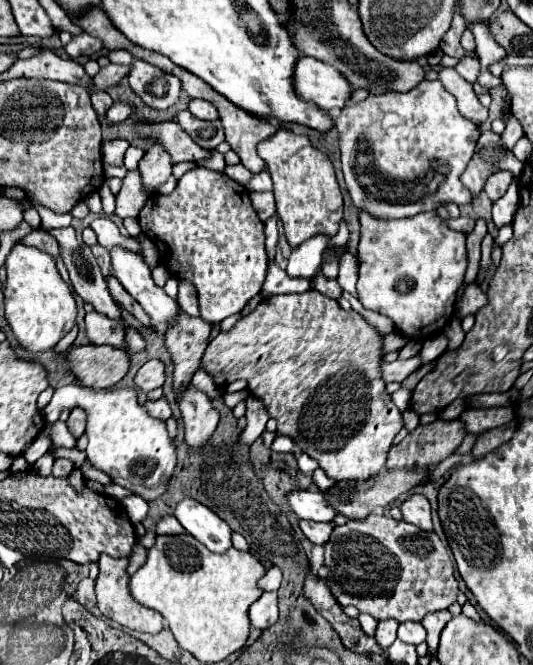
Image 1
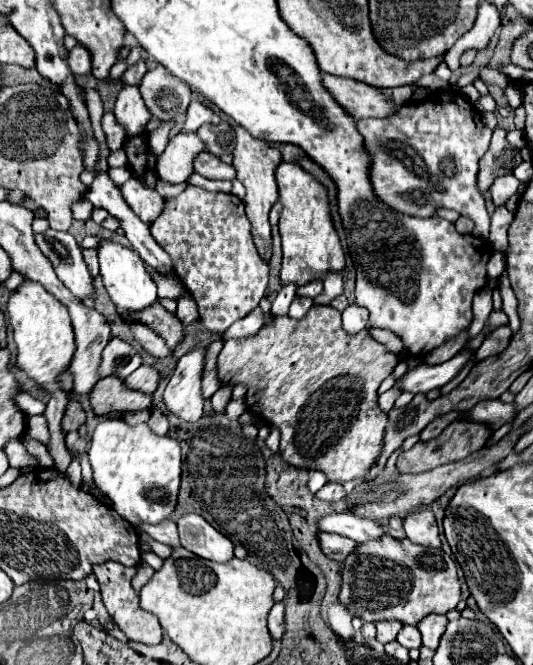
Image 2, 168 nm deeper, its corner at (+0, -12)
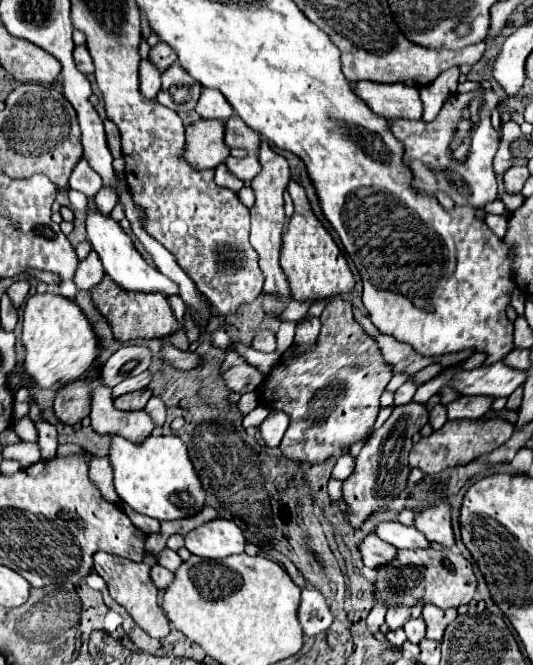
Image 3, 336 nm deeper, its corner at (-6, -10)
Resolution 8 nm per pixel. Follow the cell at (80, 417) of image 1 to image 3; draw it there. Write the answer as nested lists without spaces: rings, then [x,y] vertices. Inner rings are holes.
[[[76,380],[62,390],[58,390],[54,400],[54,412],[56,418],[62,424],[74,426],[82,422],[90,414],[92,394],[90,394],[90,380]]]

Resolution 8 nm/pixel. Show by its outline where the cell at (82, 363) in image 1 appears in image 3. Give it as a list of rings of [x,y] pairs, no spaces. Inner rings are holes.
[[[142,388],[142,390],[136,390],[136,392],[130,392],[130,394],[124,394],[120,398],[114,400],[114,406],[118,410],[126,410],[126,412],[134,412],[134,410],[142,410],[146,406],[146,402],[150,400],[152,392],[148,388]]]

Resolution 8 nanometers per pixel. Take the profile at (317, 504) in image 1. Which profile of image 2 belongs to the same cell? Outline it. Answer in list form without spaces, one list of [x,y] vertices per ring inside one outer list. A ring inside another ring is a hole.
[[[328,514],[316,522],[320,532],[332,532],[356,542],[366,542],[372,538],[380,538],[384,532],[382,528],[368,518],[356,518],[354,514]]]

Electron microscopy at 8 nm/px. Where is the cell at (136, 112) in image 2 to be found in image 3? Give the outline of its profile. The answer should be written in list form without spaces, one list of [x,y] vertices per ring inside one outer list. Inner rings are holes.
[[[150,58],[140,62],[140,90],[146,98],[154,98],[160,90],[160,70],[150,62]]]

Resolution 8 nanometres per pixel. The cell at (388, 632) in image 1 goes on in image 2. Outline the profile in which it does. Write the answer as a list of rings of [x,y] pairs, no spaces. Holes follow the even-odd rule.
[[[378,622],[376,624],[376,630],[378,630],[376,640],[382,644],[388,644],[388,642],[396,640],[396,634],[400,632],[400,628],[402,628],[400,622]]]

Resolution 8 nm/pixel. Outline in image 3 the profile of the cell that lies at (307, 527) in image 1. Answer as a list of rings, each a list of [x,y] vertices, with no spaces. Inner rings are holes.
[[[370,534],[360,544],[360,554],[368,568],[378,570],[378,566],[386,566],[386,562],[392,562],[396,558],[396,546],[390,546],[388,542],[382,542],[376,534]]]

